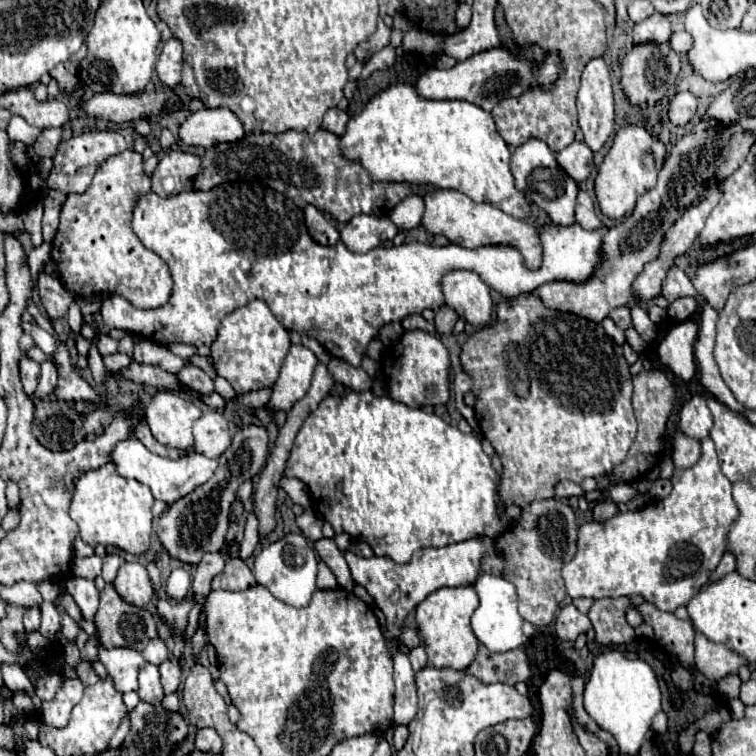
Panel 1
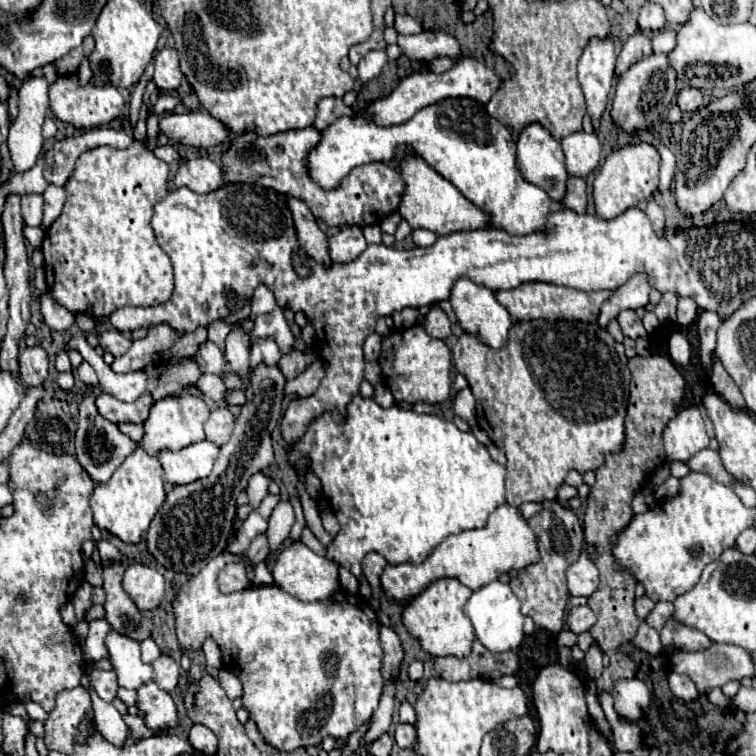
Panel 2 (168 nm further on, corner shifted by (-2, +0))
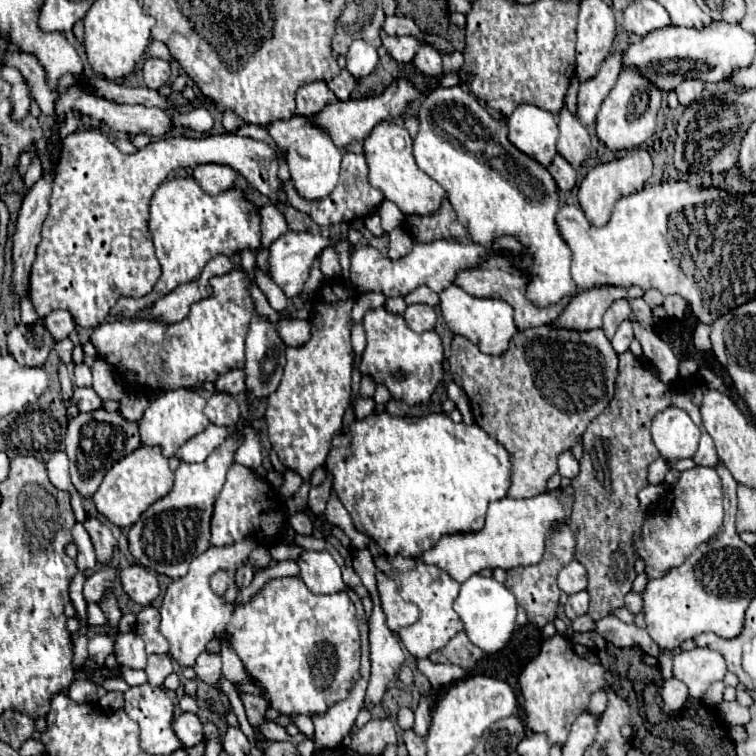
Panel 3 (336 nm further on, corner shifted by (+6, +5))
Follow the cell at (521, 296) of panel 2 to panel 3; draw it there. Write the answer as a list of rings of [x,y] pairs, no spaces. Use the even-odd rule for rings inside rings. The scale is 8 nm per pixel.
[[[488,256],[484,258],[476,268],[464,268],[464,270],[458,270],[456,278],[454,278],[454,284],[460,286],[464,292],[468,292],[470,296],[476,296],[476,298],[498,298],[498,300],[504,300],[508,302],[512,308],[514,308],[514,322],[518,326],[518,330],[528,330],[528,328],[534,328],[534,326],[542,326],[542,324],[550,324],[558,318],[558,314],[564,310],[566,302],[570,302],[572,298],[566,298],[554,306],[548,306],[548,308],[536,308],[528,298],[526,298],[526,284],[528,284],[528,278],[526,274],[522,274],[518,268],[514,268],[508,260],[504,258],[498,258],[498,256]]]

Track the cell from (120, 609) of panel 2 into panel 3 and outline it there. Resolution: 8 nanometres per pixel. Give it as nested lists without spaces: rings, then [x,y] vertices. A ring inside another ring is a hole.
[[[86,514],[86,520],[84,520],[84,526],[86,526],[86,530],[88,530],[88,534],[90,534],[92,542],[94,542],[94,548],[96,548],[96,554],[98,554],[98,562],[102,562],[102,564],[110,562],[112,552],[116,548],[116,540],[114,540],[110,528],[104,526],[98,518],[88,516],[88,514]]]

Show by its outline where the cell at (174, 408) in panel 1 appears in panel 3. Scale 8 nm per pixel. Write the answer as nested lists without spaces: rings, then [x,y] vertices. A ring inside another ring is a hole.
[[[172,390],[160,394],[150,406],[146,408],[142,420],[140,420],[140,436],[146,446],[162,446],[162,454],[166,458],[174,456],[178,448],[188,442],[192,436],[200,434],[206,426],[210,426],[210,420],[204,416],[204,406],[206,400],[196,392],[196,390]]]

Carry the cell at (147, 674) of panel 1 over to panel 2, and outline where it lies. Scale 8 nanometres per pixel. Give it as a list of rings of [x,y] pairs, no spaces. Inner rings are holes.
[[[146,681],[138,689],[138,703],[144,711],[144,723],[152,729],[168,729],[176,725],[176,705],[172,697],[162,691],[156,681]]]

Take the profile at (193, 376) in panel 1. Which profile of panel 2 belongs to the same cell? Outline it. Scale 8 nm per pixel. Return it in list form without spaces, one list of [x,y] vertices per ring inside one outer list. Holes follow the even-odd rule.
[[[208,373],[200,375],[196,387],[198,387],[206,397],[210,397],[212,401],[222,401],[222,399],[224,399],[224,393],[226,393],[226,387],[224,387],[224,383],[222,383],[222,379],[220,379],[218,375],[208,375]]]

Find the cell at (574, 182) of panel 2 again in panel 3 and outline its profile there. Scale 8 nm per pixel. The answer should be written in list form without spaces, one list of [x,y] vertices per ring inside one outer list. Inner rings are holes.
[[[560,154],[554,156],[554,160],[548,166],[548,172],[554,176],[554,180],[558,182],[560,190],[572,190],[574,188],[576,172],[574,172],[574,168]]]

